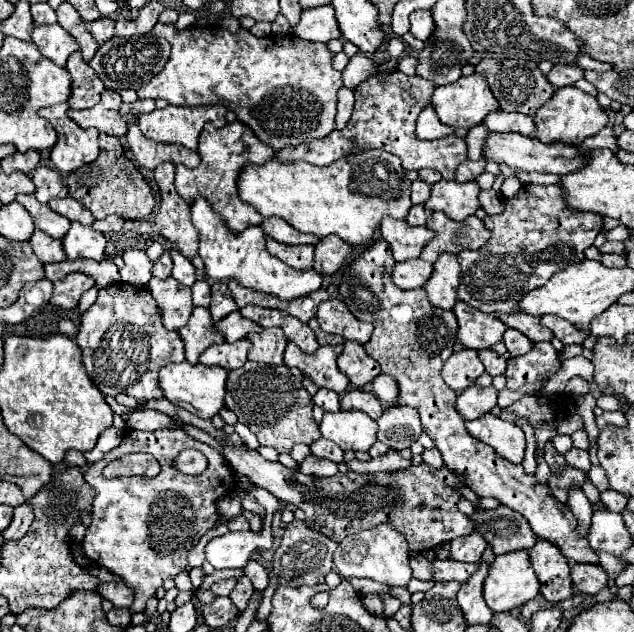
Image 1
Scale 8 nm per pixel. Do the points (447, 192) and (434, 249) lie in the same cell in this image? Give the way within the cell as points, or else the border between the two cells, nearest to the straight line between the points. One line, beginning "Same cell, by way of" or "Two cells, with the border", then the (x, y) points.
Two cells, with the border (433, 211), (444, 212), (444, 214), (451, 216), (452, 220), (456, 220), (456, 222), (463, 222), (468, 216), (474, 215)

